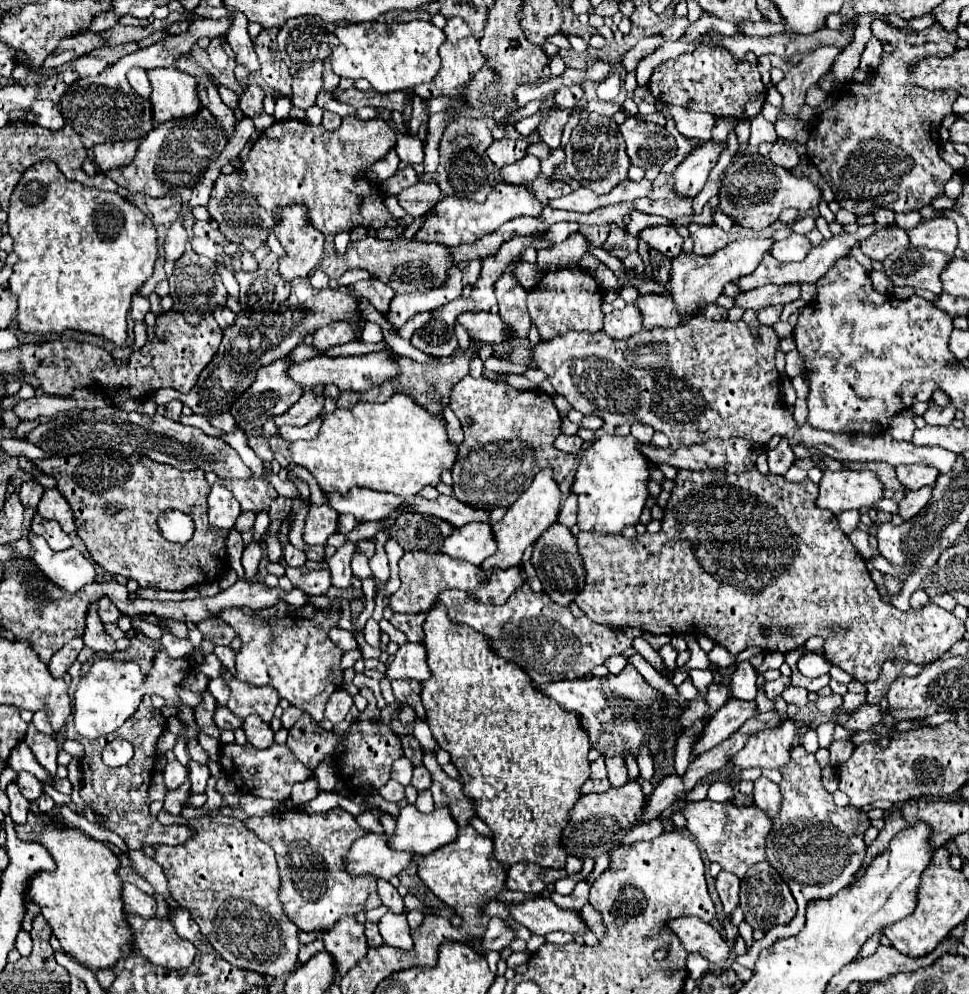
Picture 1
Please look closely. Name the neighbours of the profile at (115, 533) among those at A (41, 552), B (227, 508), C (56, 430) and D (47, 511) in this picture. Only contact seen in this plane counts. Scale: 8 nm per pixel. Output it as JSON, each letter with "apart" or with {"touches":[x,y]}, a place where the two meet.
{"A":{"touches":[92,560]},"B":{"touches":[207,514]},"C":{"touches":[129,454]},"D":{"touches":[69,507]}}

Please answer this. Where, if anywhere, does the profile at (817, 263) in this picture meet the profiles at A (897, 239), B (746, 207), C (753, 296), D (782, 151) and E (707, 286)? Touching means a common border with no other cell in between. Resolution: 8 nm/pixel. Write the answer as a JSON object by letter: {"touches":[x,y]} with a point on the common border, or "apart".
{"A":{"touches":[869,236]},"B":"apart","C":{"touches":[771,284]},"D":"apart","E":{"touches":[754,269]}}

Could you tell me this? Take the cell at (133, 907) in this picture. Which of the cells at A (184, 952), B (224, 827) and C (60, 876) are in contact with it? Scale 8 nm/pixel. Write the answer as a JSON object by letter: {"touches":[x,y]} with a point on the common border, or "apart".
{"A":{"touches":[141,916]},"B":"apart","C":{"touches":[123,900]}}

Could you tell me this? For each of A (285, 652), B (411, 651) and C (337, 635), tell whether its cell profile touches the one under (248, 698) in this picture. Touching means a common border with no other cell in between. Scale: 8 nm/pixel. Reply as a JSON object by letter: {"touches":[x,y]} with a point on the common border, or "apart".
{"A":{"touches":[259,685]},"B":"apart","C":"apart"}

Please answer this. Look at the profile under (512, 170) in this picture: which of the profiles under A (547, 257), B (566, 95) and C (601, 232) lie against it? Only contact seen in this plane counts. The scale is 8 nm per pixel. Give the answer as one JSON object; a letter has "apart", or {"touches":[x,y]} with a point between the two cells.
{"A":"apart","B":"apart","C":"apart"}

